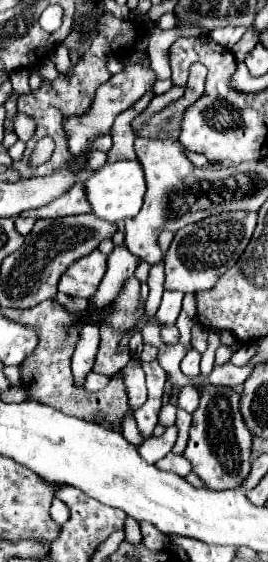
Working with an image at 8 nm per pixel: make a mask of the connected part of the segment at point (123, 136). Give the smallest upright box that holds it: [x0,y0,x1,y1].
[109,87,153,161]

